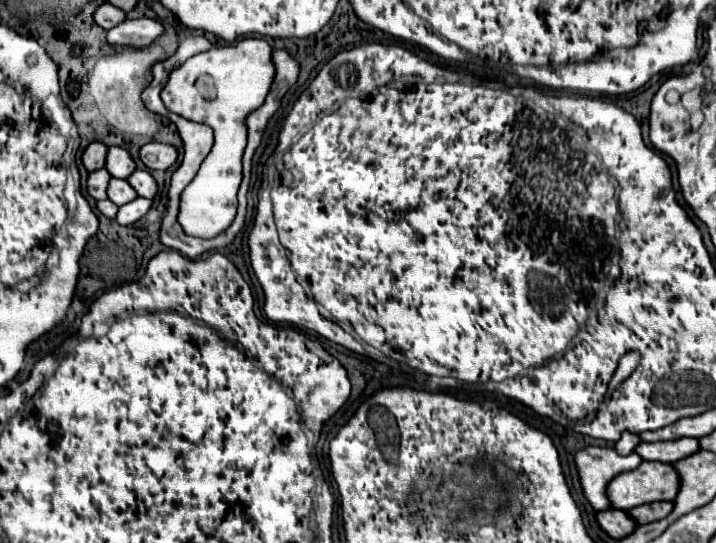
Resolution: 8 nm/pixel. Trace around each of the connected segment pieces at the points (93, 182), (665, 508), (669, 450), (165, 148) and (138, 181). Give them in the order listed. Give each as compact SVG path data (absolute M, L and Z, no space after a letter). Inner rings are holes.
M106 168L92 172L92 174L88 176L88 194L90 194L92 198L96 198L96 200L106 200L106 198L108 198L106 190L108 190L110 178L112 178L112 176L110 176L110 172L108 172Z
M662 500L662 502L652 502L652 504L644 504L644 506L636 506L632 512L632 518L636 518L638 524L648 524L648 522L656 522L666 518L674 508L674 502Z
M678 438L678 440L662 440L662 442L642 442L636 446L636 452L644 460L660 460L660 462L676 462L700 450L696 438Z
M150 142L140 148L140 160L150 170L168 170L178 160L178 150L172 144L162 142Z
M136 170L128 182L134 186L134 190L138 192L138 196L144 196L144 198L154 198L156 192L158 192L158 184L154 180L154 176L148 172L148 170Z

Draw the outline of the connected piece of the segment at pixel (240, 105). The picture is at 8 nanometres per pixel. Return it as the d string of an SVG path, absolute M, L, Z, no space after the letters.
M244 38L236 44L214 46L208 52L192 56L188 62L184 62L182 66L178 66L170 72L170 80L160 94L164 100L164 106L174 114L180 114L194 122L208 124L214 130L214 146L212 146L210 154L204 158L196 178L188 184L188 188L180 196L178 222L190 236L214 238L232 224L232 220L236 216L236 206L238 206L236 194L238 194L238 188L242 182L242 156L244 156L246 132L248 132L246 120L252 110L256 110L264 104L264 100L270 92L270 86L274 82L274 76L276 76L276 66L272 62L272 48L262 38Z

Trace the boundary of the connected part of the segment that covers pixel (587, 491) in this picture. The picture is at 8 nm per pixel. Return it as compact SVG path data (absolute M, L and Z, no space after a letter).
M588 446L576 454L576 466L582 482L584 496L596 510L612 508L608 498L608 484L622 472L634 470L644 460L632 452L630 456L620 456L614 448Z

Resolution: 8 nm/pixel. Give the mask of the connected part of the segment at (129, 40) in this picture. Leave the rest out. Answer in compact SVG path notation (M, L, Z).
M152 18L124 20L112 30L108 30L108 42L118 46L146 48L162 34L164 34L164 26L158 20L152 20Z

